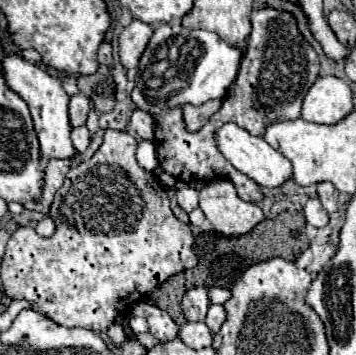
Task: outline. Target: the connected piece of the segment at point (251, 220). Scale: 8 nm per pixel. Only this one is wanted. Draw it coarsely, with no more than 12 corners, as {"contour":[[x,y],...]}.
{"contour":[[229,180],[199,190],[199,206],[223,236],[265,220]]}

